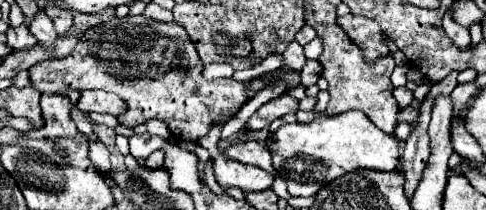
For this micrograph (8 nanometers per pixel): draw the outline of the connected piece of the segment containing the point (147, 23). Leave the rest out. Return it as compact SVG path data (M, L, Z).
M125 16L125 18L113 18L109 22L97 24L81 36L79 44L73 48L73 54L65 56L63 60L47 60L47 62L35 64L29 70L31 84L39 92L65 94L67 88L73 88L73 90L99 88L99 90L115 92L117 96L123 98L127 106L125 113L118 117L121 125L132 129L141 122L157 118L169 126L171 134L177 140L193 140L193 142L205 136L215 122L235 116L235 112L243 106L247 98L245 96L247 82L237 82L233 78L205 80L201 72L203 72L203 64L193 48L193 42L189 40L189 34L175 22L167 24L147 16Z

